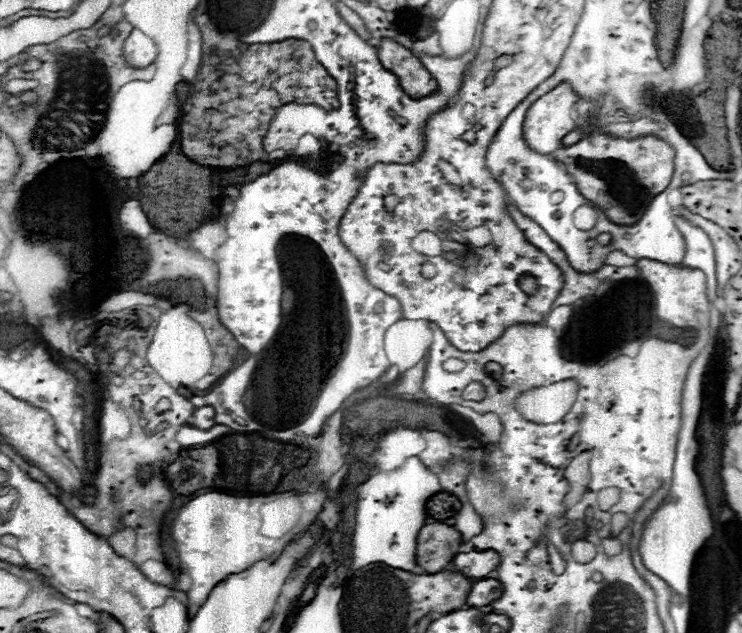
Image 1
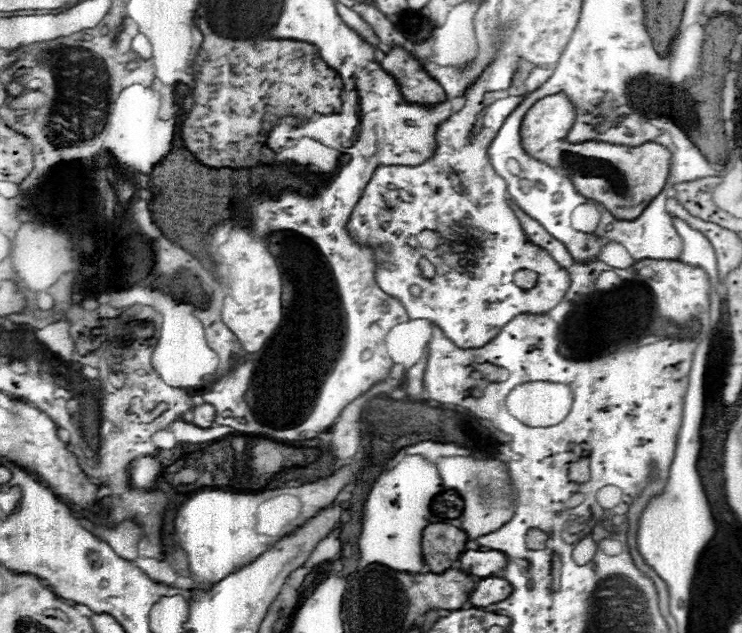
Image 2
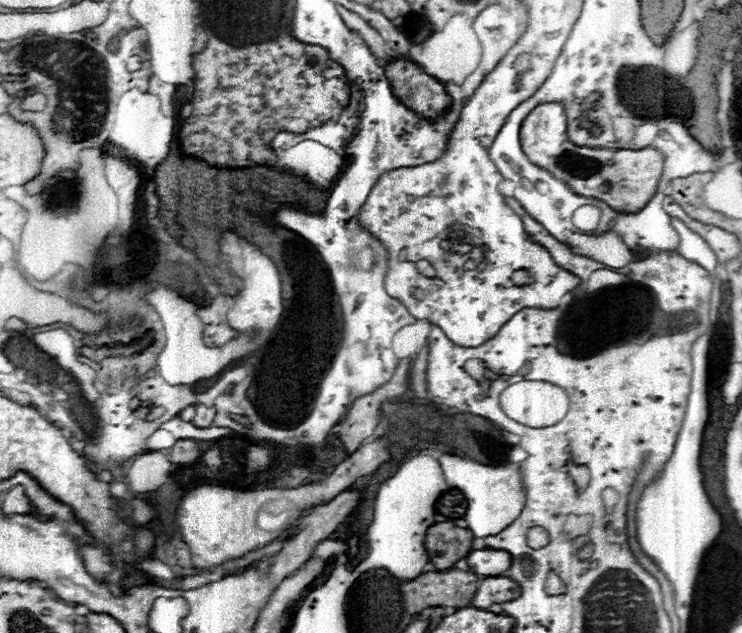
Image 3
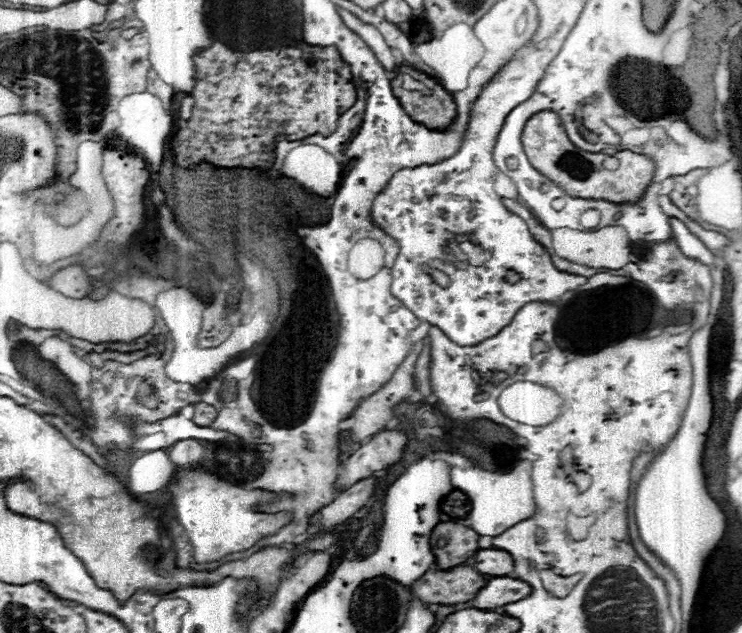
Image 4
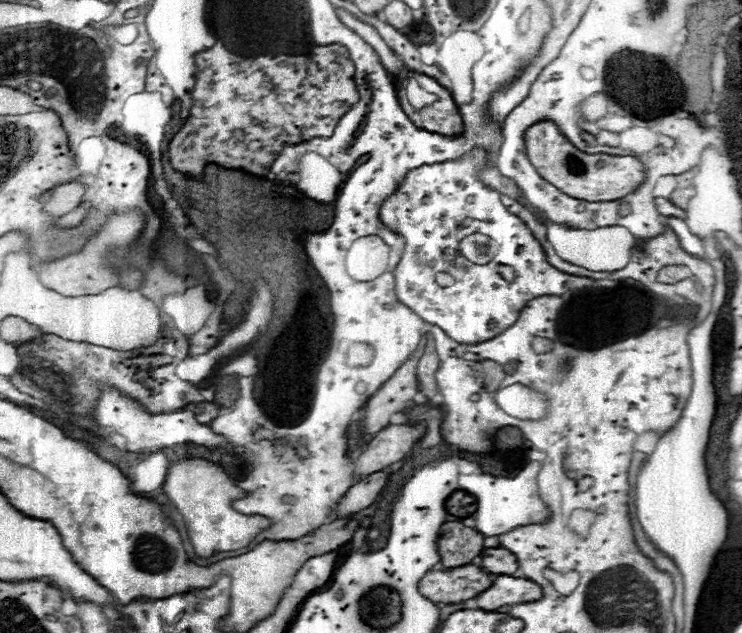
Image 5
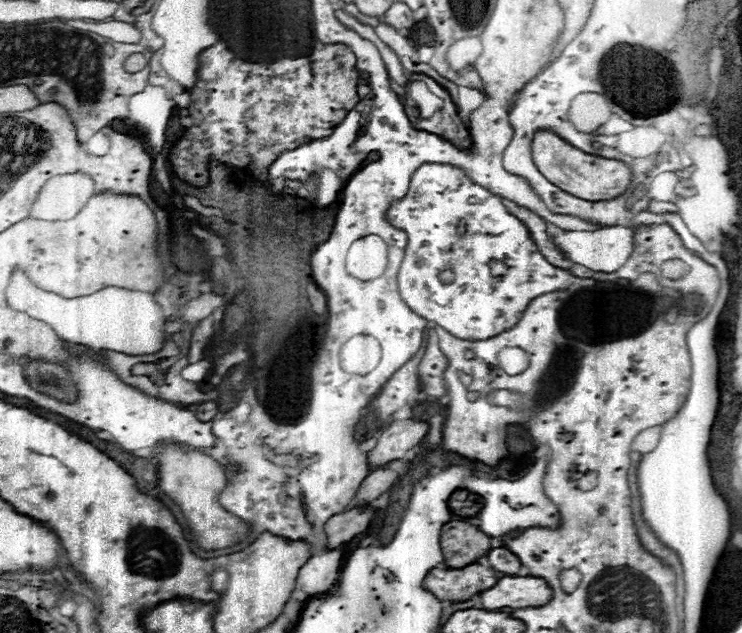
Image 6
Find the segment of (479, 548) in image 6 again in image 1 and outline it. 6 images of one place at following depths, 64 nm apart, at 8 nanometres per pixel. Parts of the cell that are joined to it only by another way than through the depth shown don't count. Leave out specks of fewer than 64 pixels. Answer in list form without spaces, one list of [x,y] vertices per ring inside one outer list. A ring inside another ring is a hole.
[[[434,522],[434,524],[422,526],[418,532],[418,538],[416,538],[416,564],[418,564],[418,568],[426,574],[434,574],[434,572],[444,570],[444,566],[450,564],[452,558],[458,554],[460,544],[462,544],[460,532],[448,524]]]

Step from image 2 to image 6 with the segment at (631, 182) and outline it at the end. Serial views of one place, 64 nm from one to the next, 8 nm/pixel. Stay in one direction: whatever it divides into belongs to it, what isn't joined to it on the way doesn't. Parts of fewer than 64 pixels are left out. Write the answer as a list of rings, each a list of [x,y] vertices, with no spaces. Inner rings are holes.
[[[540,130],[532,138],[532,160],[536,168],[558,188],[572,196],[580,196],[584,200],[612,200],[620,194],[624,194],[630,186],[630,166],[622,160],[602,158],[594,154],[586,154],[574,146],[570,146],[566,140],[562,140],[552,130]]]

